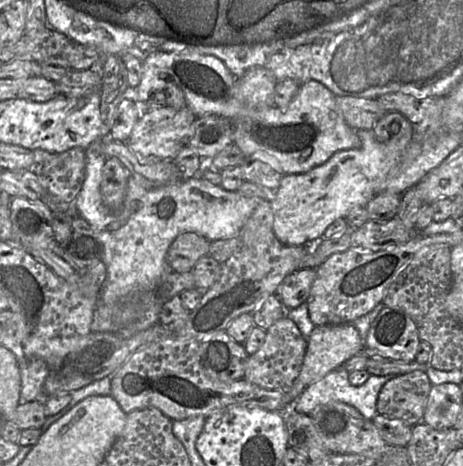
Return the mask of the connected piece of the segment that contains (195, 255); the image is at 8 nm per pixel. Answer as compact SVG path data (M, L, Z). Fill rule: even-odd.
M186 232L178 235L169 247L167 261L176 272L191 272L197 262L209 255L210 241L203 236Z

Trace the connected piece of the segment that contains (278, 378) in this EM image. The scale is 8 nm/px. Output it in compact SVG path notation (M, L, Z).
M283 317L266 331L266 338L260 349L249 355L244 379L261 388L289 393L300 374L307 350L308 340L298 326L288 317Z

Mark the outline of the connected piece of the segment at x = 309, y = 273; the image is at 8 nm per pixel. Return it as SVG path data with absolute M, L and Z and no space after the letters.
M302 268L285 278L277 290L277 297L287 309L293 309L307 301L316 269Z

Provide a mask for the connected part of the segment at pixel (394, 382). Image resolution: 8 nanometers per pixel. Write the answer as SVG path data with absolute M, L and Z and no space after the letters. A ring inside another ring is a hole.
M425 371L394 376L381 389L378 414L402 420L409 426L422 422L432 383Z

